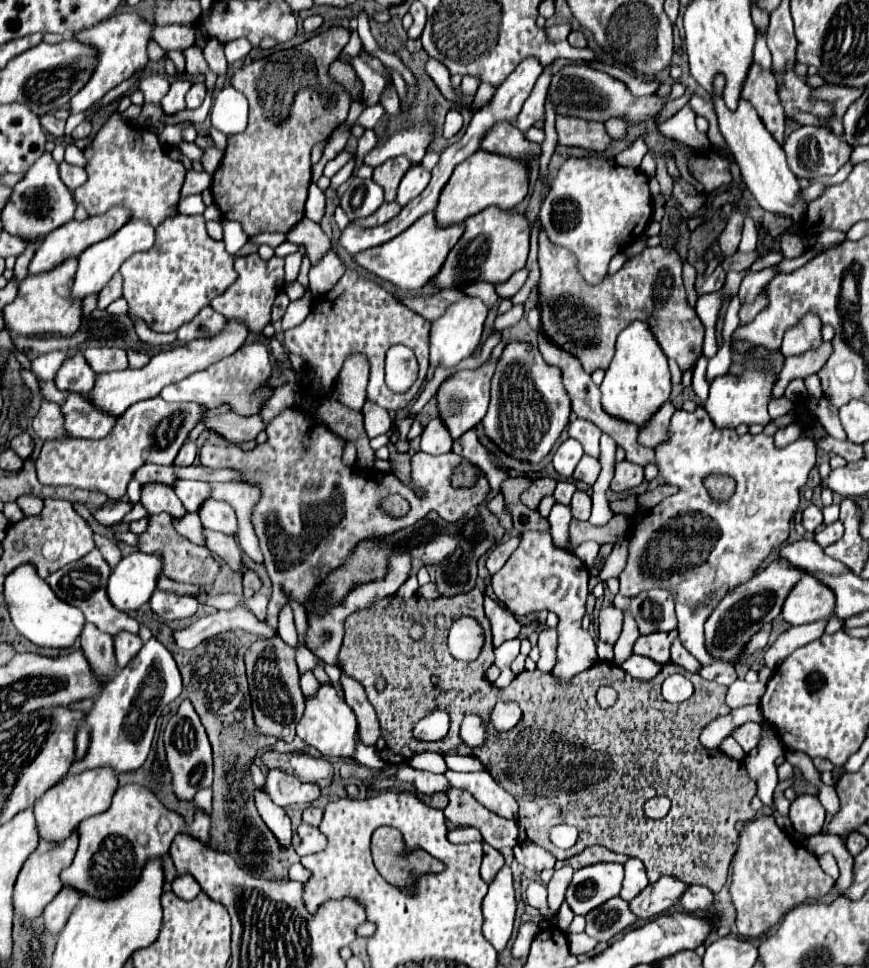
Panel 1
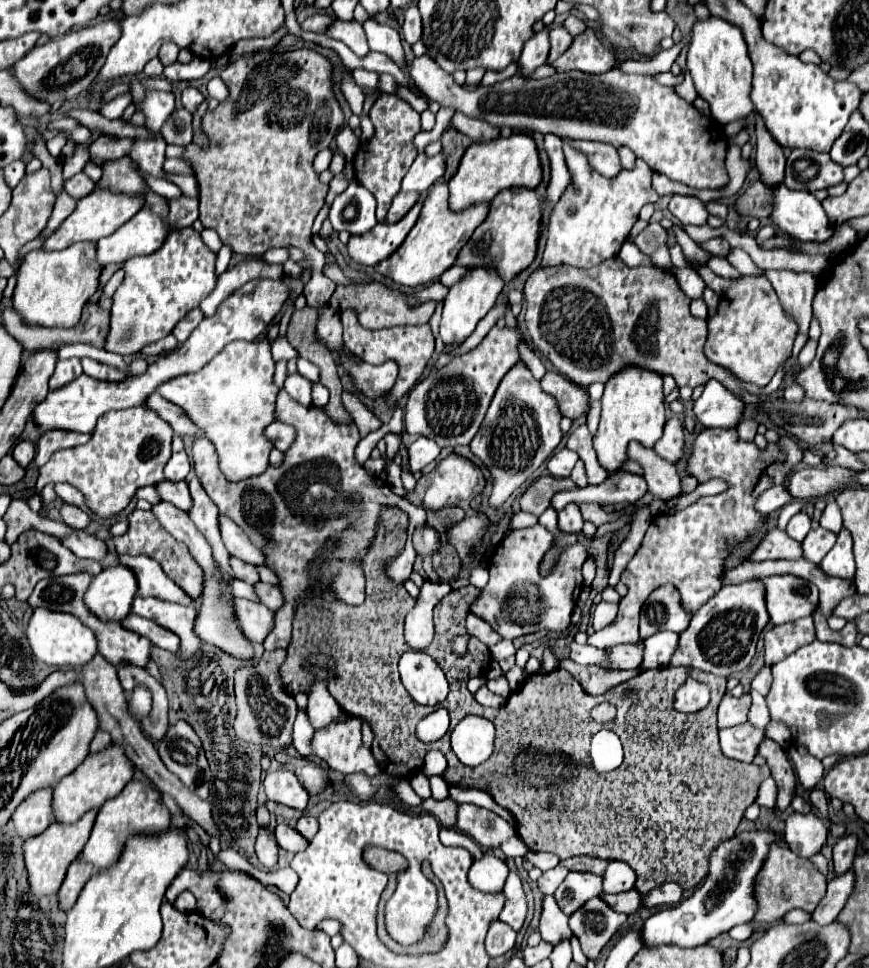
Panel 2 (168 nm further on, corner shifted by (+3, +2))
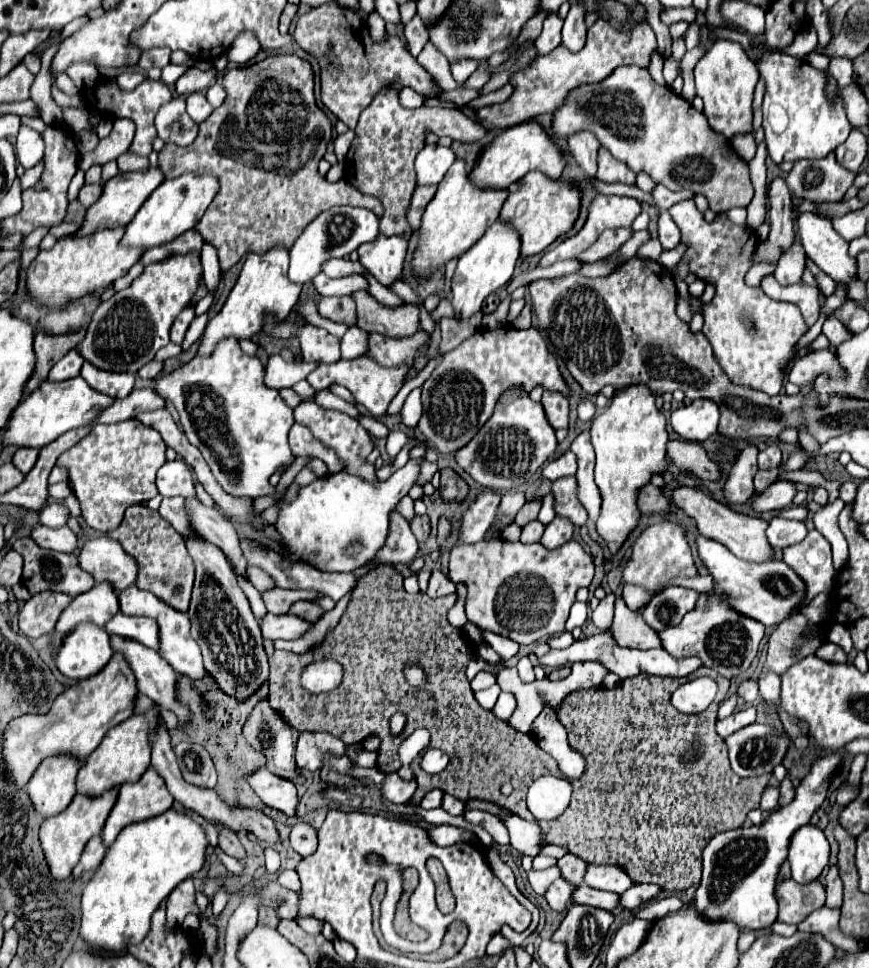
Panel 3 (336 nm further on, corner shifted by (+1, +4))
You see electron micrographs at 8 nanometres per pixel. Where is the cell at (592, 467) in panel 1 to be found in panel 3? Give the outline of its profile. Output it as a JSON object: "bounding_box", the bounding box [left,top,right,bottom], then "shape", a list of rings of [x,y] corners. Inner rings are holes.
{"bounding_box":[552,477,588,527],"shape":[[[564,477],[558,479],[552,485],[552,493],[556,495],[556,513],[568,517],[576,527],[582,527],[588,521],[588,511],[584,509],[584,505],[578,499],[578,485],[576,485],[576,477]]]}

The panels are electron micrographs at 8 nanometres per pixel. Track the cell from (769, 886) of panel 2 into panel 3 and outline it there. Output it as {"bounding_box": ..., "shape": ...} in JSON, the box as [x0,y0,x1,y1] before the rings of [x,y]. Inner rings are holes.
{"bounding_box":[776,877,826,923],"shape":[[[788,877],[776,885],[776,899],[780,905],[778,921],[800,923],[814,909],[824,905],[826,889],[818,879],[802,885],[802,883],[796,883],[792,877]]]}

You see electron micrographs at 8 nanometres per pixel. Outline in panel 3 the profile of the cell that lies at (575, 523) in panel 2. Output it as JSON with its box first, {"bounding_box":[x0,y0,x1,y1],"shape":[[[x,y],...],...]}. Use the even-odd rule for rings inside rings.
{"bounding_box":[542,517,574,549],"shape":[[[556,517],[544,531],[542,535],[542,545],[546,545],[548,549],[556,549],[558,545],[562,545],[564,541],[570,541],[572,539],[572,533],[574,533],[574,525],[568,517]]]}

